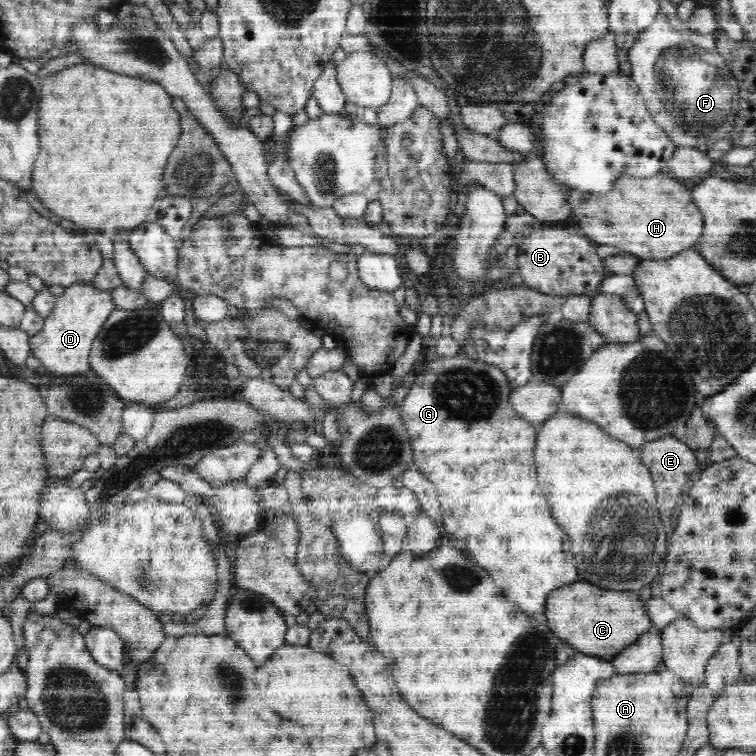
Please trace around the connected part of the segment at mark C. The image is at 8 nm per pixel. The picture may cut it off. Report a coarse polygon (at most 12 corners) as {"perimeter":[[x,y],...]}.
{"perimeter":[[554,590],[550,630],[611,661],[653,627],[636,592]]}

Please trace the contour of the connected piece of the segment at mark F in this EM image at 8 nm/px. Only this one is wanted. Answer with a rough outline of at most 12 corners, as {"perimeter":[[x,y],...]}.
{"perimeter":[[668,16],[627,50],[647,109],[677,147],[733,129],[723,58]]}

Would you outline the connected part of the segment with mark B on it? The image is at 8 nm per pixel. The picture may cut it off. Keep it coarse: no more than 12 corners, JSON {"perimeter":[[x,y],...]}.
{"perimeter":[[544,224],[518,238],[529,289],[595,295],[607,275],[584,234]]}

